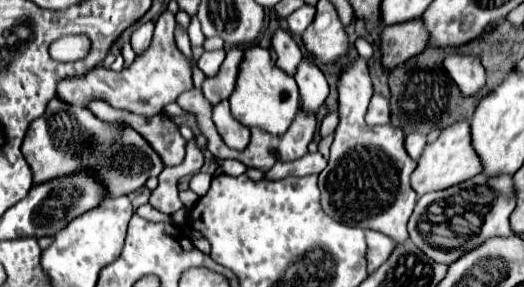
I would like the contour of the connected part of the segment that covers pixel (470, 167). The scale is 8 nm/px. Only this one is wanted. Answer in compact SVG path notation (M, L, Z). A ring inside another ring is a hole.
M457 122L445 128L439 138L425 146L421 158L417 160L417 168L411 174L411 188L415 188L417 196L423 196L427 192L445 190L455 184L461 184L473 176L477 176L483 170L479 164L479 156L475 156L475 150L471 148L471 128L469 122Z

